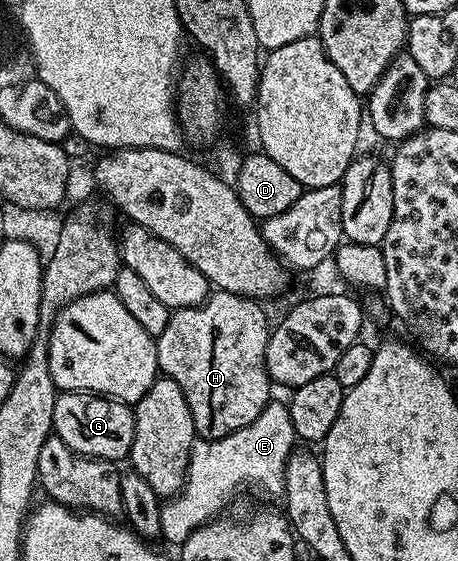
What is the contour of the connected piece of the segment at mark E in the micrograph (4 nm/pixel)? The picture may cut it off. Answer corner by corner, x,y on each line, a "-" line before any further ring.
271,399
247,427
219,440
196,440
189,456
188,471
181,490
161,506
161,537
174,545
185,542
206,522
216,518
246,483
277,494
284,486
286,461
297,443
294,424
286,402

